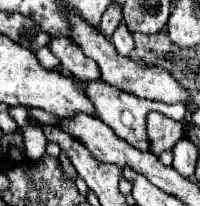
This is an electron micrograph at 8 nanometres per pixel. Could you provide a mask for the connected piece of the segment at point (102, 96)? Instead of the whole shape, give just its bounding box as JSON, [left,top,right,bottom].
[71,77,169,151]

